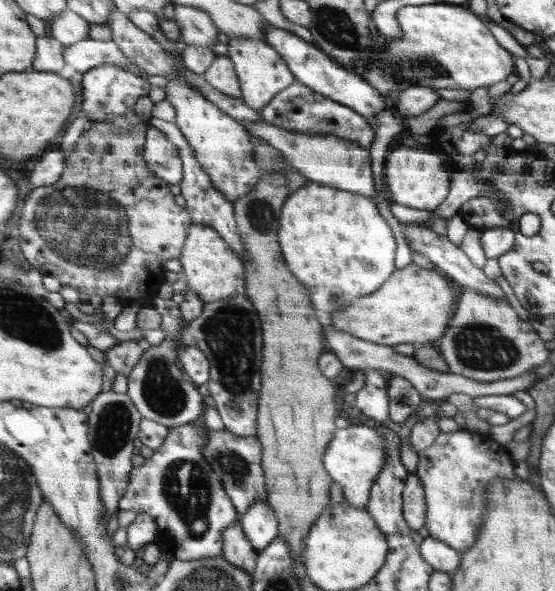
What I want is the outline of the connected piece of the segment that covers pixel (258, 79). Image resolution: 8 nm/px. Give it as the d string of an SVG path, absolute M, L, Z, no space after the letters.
M248 36L232 38L222 50L234 62L235 71L239 76L240 83L242 83L242 96L240 98L256 112L261 112L262 108L277 93L282 92L283 89L296 81L295 75L279 51L275 46L268 45L265 40L248 38Z

